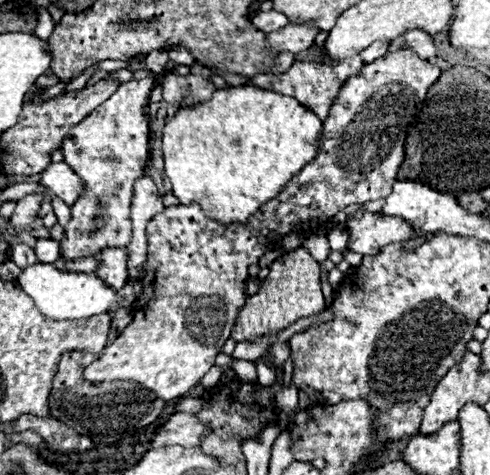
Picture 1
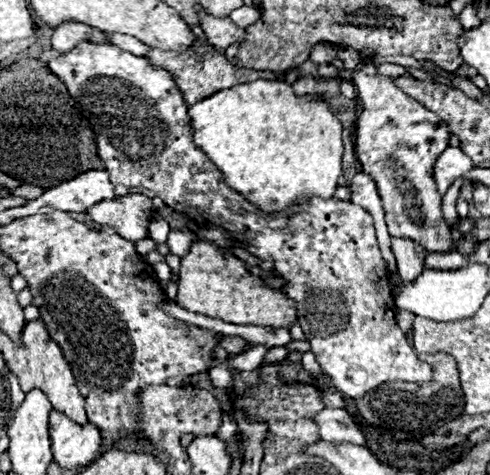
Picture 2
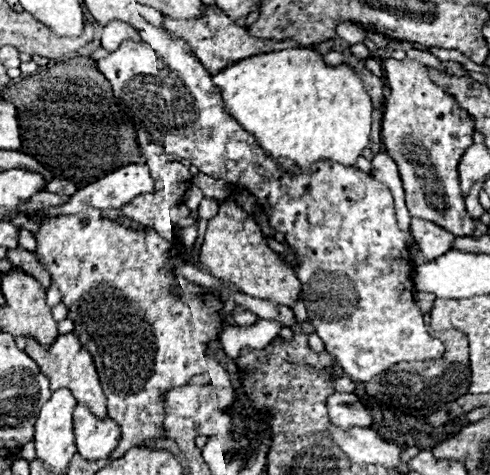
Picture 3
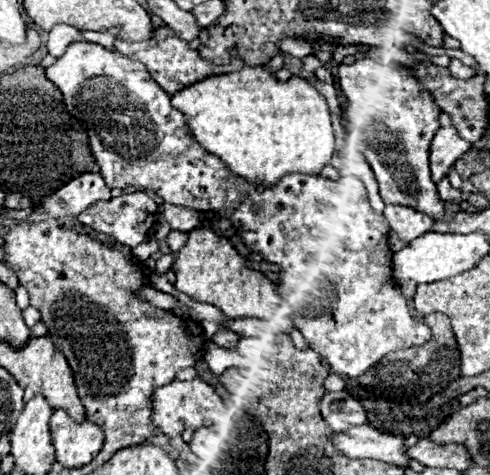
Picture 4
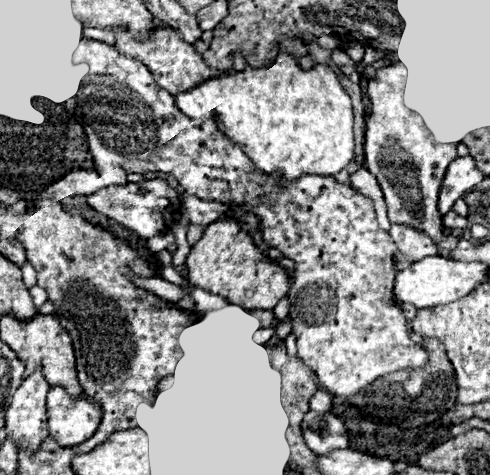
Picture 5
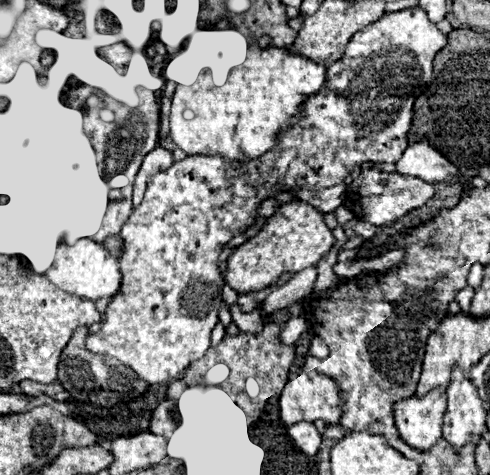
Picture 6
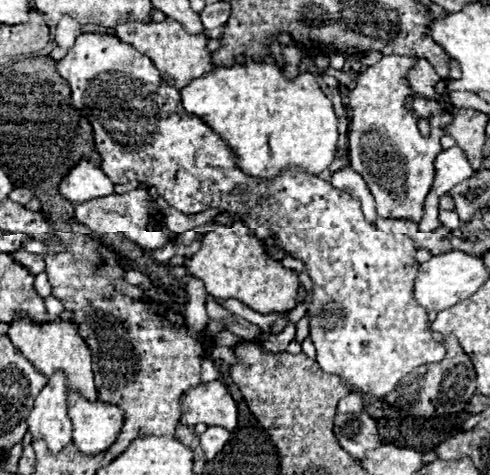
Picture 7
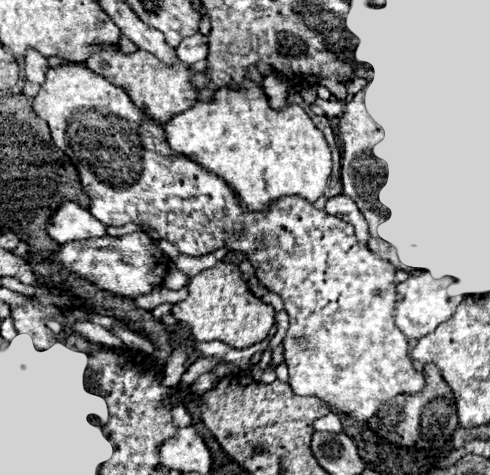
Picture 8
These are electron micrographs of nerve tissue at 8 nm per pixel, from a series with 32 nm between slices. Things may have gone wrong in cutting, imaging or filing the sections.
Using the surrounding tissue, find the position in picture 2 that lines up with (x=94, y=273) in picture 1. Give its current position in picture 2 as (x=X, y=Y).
(x=424, y=272)

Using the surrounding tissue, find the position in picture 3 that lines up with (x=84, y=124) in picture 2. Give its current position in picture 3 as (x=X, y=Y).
(x=124, y=121)

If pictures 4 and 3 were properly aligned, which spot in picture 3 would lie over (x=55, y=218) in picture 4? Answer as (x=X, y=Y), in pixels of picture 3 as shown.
(x=96, y=206)

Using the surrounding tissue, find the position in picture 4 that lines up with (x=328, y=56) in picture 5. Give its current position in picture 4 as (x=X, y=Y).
(x=302, y=63)

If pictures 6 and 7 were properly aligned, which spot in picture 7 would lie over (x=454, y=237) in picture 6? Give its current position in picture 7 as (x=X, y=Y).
(x=80, y=257)

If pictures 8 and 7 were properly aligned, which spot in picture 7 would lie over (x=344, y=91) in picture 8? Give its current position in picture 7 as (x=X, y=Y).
(x=360, y=62)

